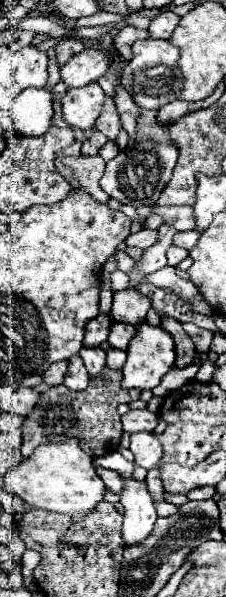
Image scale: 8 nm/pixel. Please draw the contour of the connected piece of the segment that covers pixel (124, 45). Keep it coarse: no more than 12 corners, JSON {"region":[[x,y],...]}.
{"region":[[125,26],[115,36],[115,48],[131,60],[131,44],[149,38],[147,30]]}

